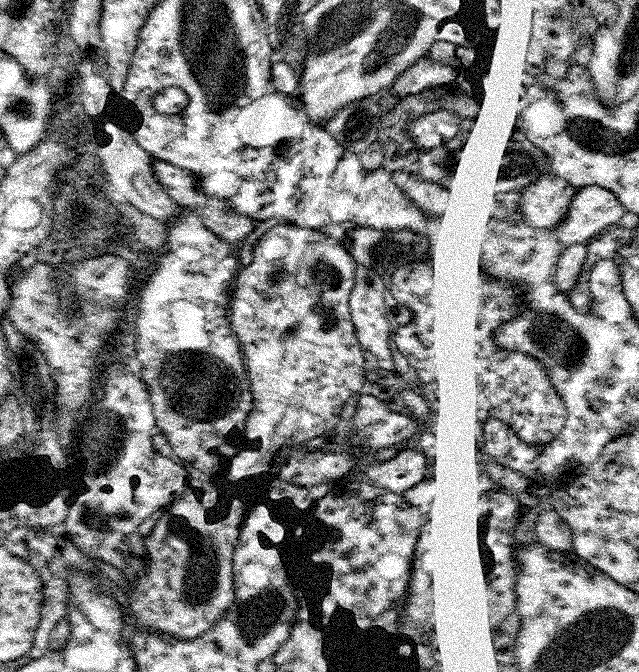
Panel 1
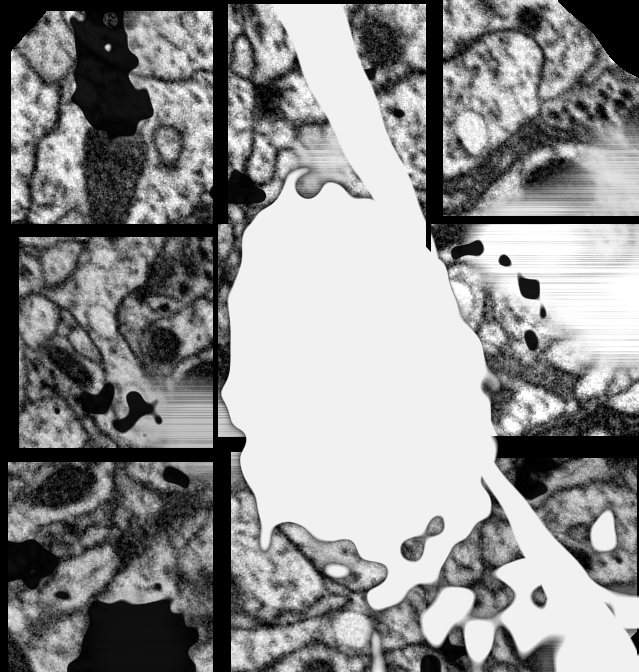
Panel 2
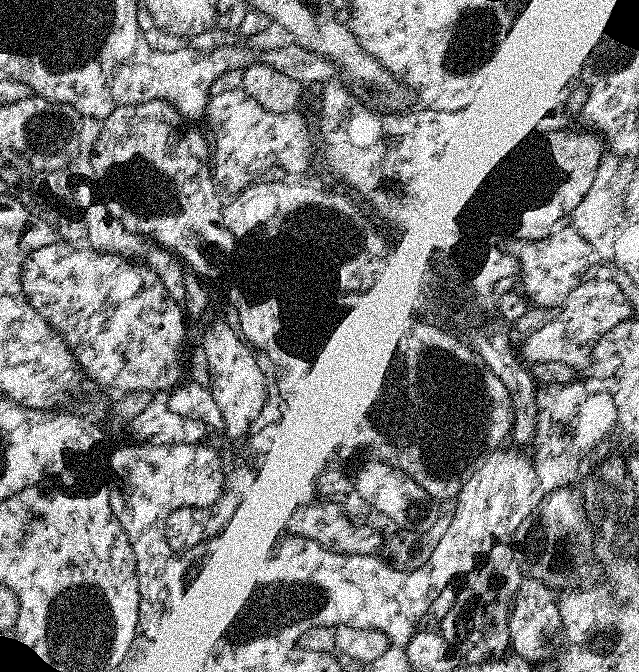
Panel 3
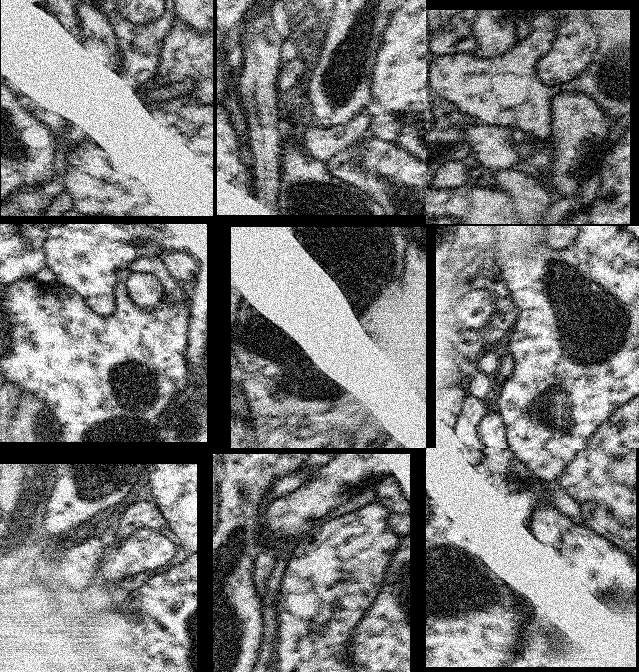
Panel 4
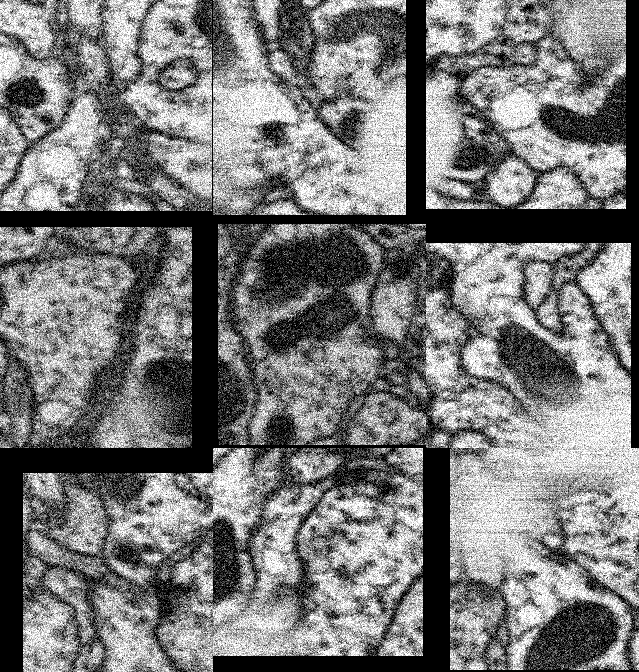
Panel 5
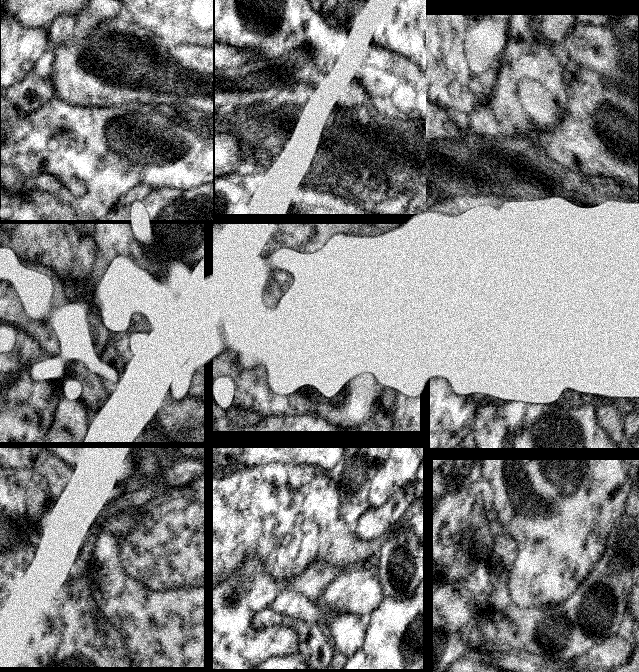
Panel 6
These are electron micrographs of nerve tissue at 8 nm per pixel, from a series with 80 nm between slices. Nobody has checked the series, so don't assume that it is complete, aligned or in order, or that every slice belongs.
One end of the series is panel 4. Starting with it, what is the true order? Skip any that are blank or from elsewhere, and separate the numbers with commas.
4, 2, 3, 5, 1, 6

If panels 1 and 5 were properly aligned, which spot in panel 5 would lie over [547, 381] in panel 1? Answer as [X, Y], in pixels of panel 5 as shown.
[528, 406]

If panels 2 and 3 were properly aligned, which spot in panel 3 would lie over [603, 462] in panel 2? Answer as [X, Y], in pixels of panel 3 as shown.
[339, 32]

